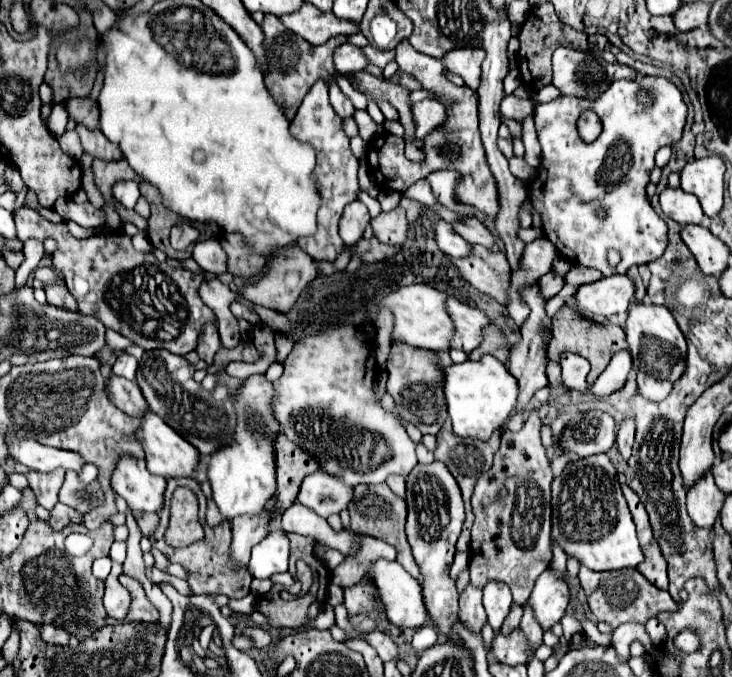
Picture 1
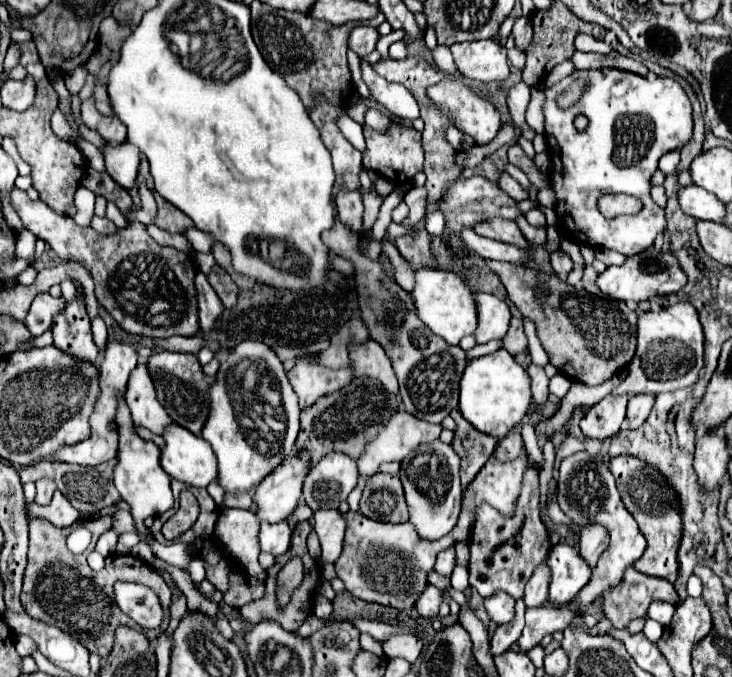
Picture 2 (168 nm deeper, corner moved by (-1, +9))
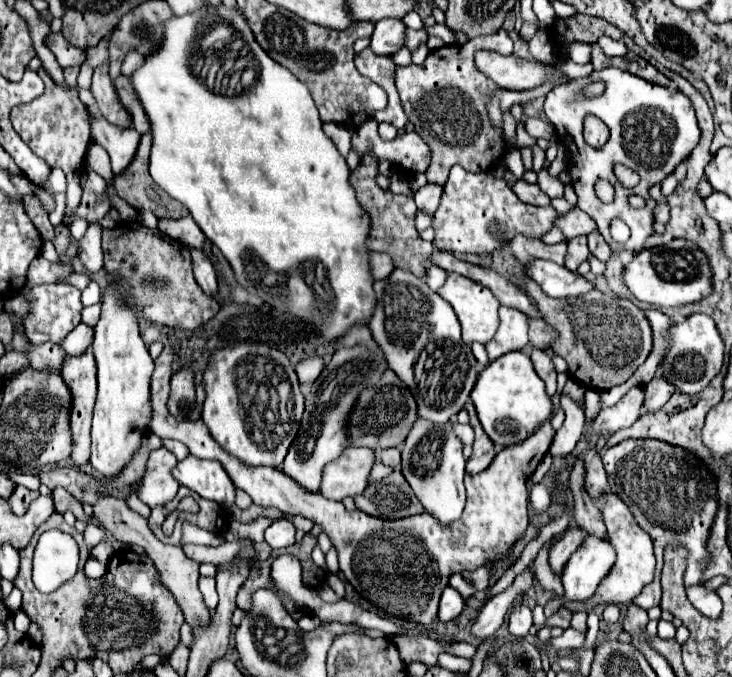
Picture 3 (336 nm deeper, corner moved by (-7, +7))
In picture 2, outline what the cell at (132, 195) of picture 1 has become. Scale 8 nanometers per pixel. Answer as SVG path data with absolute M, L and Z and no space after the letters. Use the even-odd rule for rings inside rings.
M123 142L123 144L107 144L103 148L103 154L105 154L105 168L109 176L125 190L133 188L141 162L139 150L133 144Z

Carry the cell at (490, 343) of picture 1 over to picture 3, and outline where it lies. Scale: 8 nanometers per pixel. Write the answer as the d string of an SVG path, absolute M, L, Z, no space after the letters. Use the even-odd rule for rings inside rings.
M531 318L529 320L529 342L531 346L537 346L537 348L543 348L543 350L549 350L551 344L559 338L559 334L541 318Z

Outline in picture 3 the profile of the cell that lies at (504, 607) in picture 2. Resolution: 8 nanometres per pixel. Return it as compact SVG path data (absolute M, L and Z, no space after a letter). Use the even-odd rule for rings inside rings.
M515 606L509 614L509 632L513 636L527 636L529 634L529 628L533 626L533 616L531 616L531 610L527 606Z

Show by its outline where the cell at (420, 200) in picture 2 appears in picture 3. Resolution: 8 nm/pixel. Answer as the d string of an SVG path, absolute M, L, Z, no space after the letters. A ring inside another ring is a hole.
M425 184L423 188L419 188L415 192L415 204L419 210L427 212L429 216L435 212L435 208L439 206L439 200L443 196L443 188L437 184Z

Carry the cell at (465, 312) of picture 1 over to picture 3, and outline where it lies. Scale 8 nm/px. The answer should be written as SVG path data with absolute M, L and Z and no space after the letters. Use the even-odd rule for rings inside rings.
M501 306L499 318L501 318L499 330L493 336L493 340L485 346L491 360L495 360L507 352L523 350L529 346L529 338L527 338L527 320L529 318L523 312Z

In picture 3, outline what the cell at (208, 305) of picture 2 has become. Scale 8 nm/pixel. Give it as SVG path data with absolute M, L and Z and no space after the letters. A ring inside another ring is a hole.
M189 248L189 252L191 252L193 272L195 272L197 284L203 288L205 294L217 292L217 276L215 276L213 264L211 264L211 260L207 258L207 254L205 254L201 248Z

